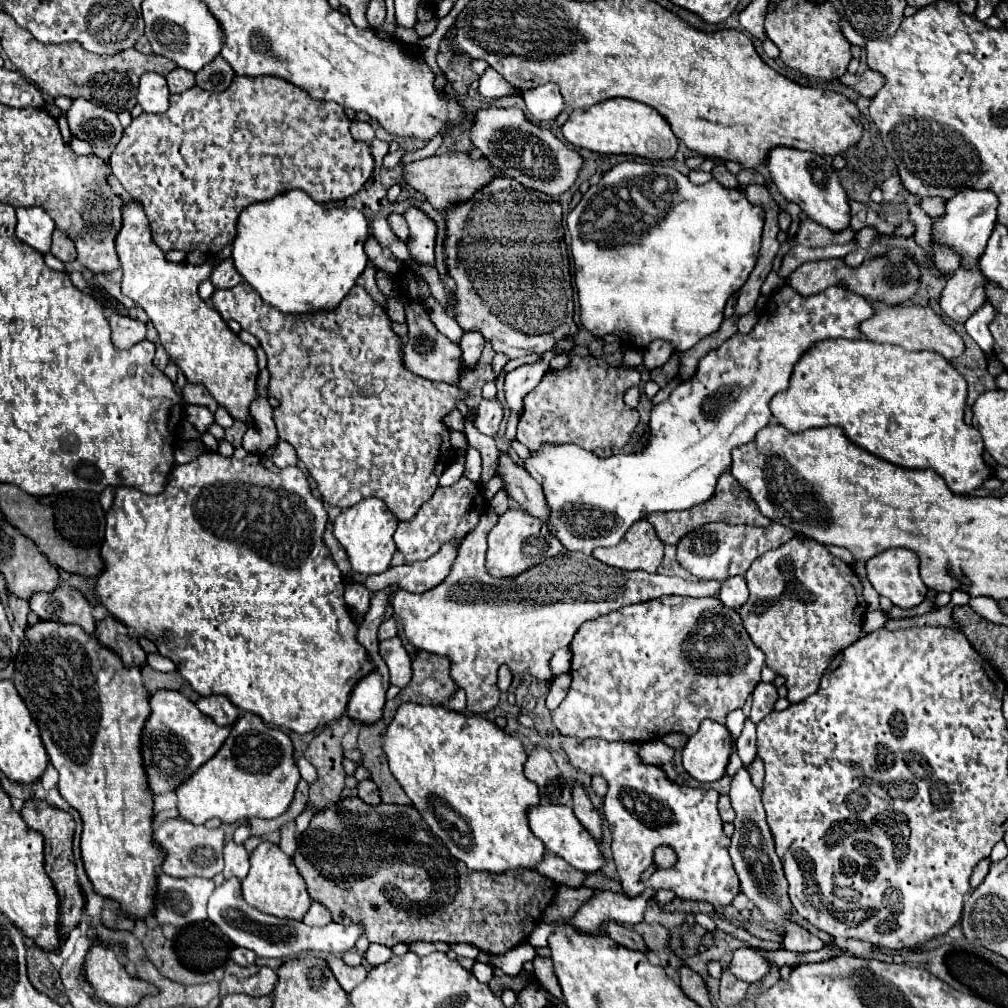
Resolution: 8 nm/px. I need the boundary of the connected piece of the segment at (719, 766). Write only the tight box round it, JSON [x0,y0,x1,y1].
[683,720,733,782]

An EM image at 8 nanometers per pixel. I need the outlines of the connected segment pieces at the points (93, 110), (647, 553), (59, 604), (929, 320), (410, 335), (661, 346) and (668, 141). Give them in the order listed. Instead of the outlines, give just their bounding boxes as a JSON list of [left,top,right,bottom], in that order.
[[65,98,123,146],[591,520,663,572],[29,584,95,632],[861,302,965,360],[405,302,461,384],[645,340,673,370],[561,98,675,160]]

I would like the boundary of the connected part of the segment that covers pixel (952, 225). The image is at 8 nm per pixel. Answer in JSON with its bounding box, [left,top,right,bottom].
[933,190,999,268]

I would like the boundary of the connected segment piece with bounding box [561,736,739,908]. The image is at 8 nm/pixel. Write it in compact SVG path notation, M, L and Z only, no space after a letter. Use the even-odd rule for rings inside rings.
M561 736L561 744L569 760L575 768L591 774L591 776L603 776L609 784L609 790L605 794L605 818L609 822L611 834L613 834L613 858L617 864L617 872L621 876L623 890L627 896L635 898L645 888L665 888L673 890L679 898L685 900L703 900L713 904L715 908L723 908L733 902L733 898L739 894L739 880L729 856L729 836L723 834L723 820L717 812L717 800L719 794L715 790L701 790L701 788L689 788L679 786L671 782L661 766L645 766L639 760L639 744L621 744L621 742L605 742L597 738L589 740L577 740L577 738L565 738ZM669 846L673 848L677 862L671 866L671 870L655 870L655 848Z

